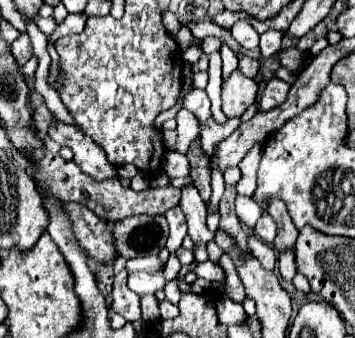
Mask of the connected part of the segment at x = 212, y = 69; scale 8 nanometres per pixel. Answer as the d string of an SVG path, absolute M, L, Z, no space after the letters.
M211 53L209 57L209 85L205 87L209 101L211 101L211 111L217 123L225 123L227 117L221 111L221 57L219 53Z

